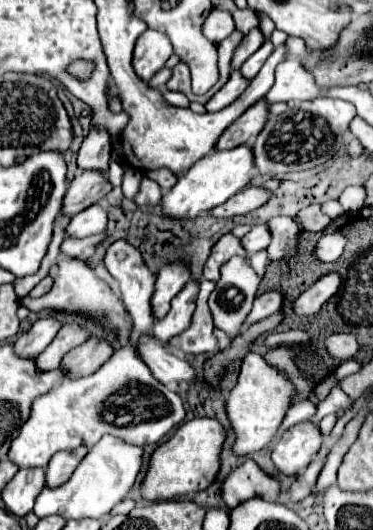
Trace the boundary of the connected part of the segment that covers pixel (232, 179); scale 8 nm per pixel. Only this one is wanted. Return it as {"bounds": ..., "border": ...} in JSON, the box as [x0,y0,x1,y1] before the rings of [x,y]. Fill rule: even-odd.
{"bounds":[161,145,255,217],"border":[[[239,145],[233,149],[215,149],[211,155],[199,159],[185,175],[181,175],[175,183],[175,187],[163,195],[161,207],[163,213],[169,217],[197,217],[201,213],[207,213],[211,207],[217,207],[221,203],[225,203],[229,197],[233,197],[235,193],[243,191],[251,179],[255,177],[255,155],[251,145]]]}

